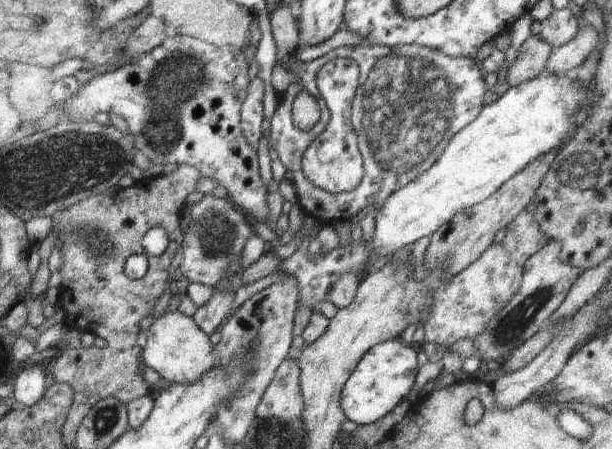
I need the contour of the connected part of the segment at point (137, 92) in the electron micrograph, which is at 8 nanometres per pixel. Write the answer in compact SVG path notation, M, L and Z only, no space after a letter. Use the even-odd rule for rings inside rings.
M178 35L175 37L167 37L167 39L161 44L158 45L153 51L150 51L148 54L144 55L142 59L139 59L137 62L134 62L130 65L124 65L124 67L119 67L114 71L108 71L104 74L98 74L97 76L90 79L86 83L81 83L80 89L69 93L65 101L59 100L58 103L52 100L50 103L51 109L52 106L60 106L62 103L63 107L63 119L66 121L92 121L97 113L112 113L114 115L123 118L128 125L128 129L132 135L132 141L138 151L141 151L143 155L154 163L154 165L162 164L174 164L174 163L184 163L185 165L190 165L195 169L198 169L198 173L202 177L208 177L208 179L213 179L216 181L216 185L224 187L228 191L226 197L229 198L236 207L240 208L245 214L247 214L253 223L268 223L268 205L266 203L268 190L264 187L262 179L260 178L259 171L259 160L257 151L254 151L250 147L249 142L246 141L244 133L241 129L241 108L243 102L245 101L249 79L248 79L248 69L249 63L247 63L242 50L238 50L233 46L218 46L211 45L209 42L200 40L192 36L182 36Z

